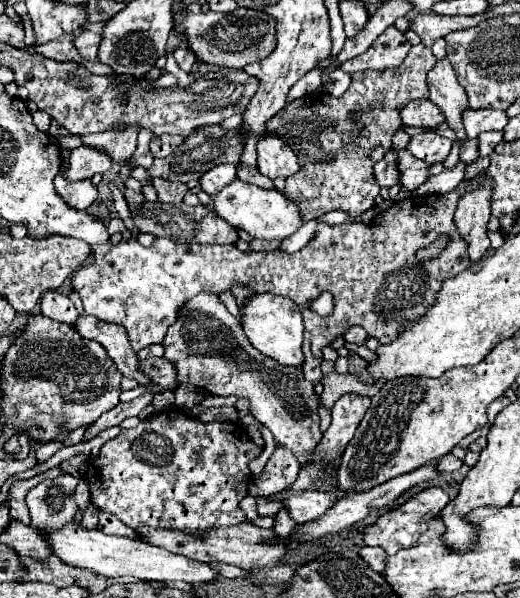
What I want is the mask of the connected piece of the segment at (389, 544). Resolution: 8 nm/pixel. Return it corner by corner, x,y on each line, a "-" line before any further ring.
427,488
419,494
415,494
403,506
379,516
379,520
371,528
365,530
365,544
367,546
381,546
389,556
397,554
401,548
413,548
417,544
419,536
427,530
427,522
431,518
437,518
447,502
449,502
449,496
441,488

